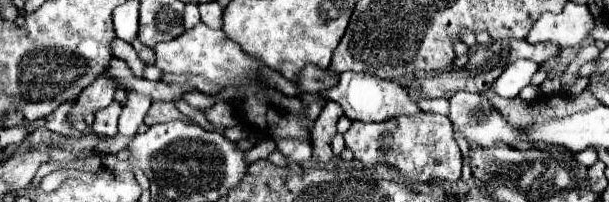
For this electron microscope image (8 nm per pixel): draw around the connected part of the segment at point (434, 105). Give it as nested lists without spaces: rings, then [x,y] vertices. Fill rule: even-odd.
[[[420,98],[418,102],[420,110],[428,110],[428,112],[436,112],[436,114],[448,114],[448,100],[424,100]]]

